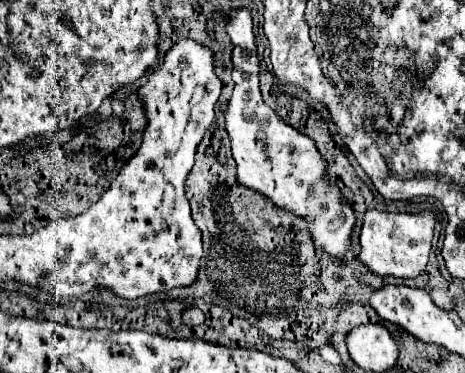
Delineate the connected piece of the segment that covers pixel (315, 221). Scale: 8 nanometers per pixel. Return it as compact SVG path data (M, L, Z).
M242 8L226 12L226 32L234 44L232 80L236 86L228 100L224 128L232 142L232 156L238 164L238 182L262 192L276 206L294 210L308 220L316 246L334 258L342 258L350 248L354 212L340 200L338 188L326 182L326 162L318 154L314 142L278 118L278 114L262 100L258 82L260 60L256 56L250 10Z

